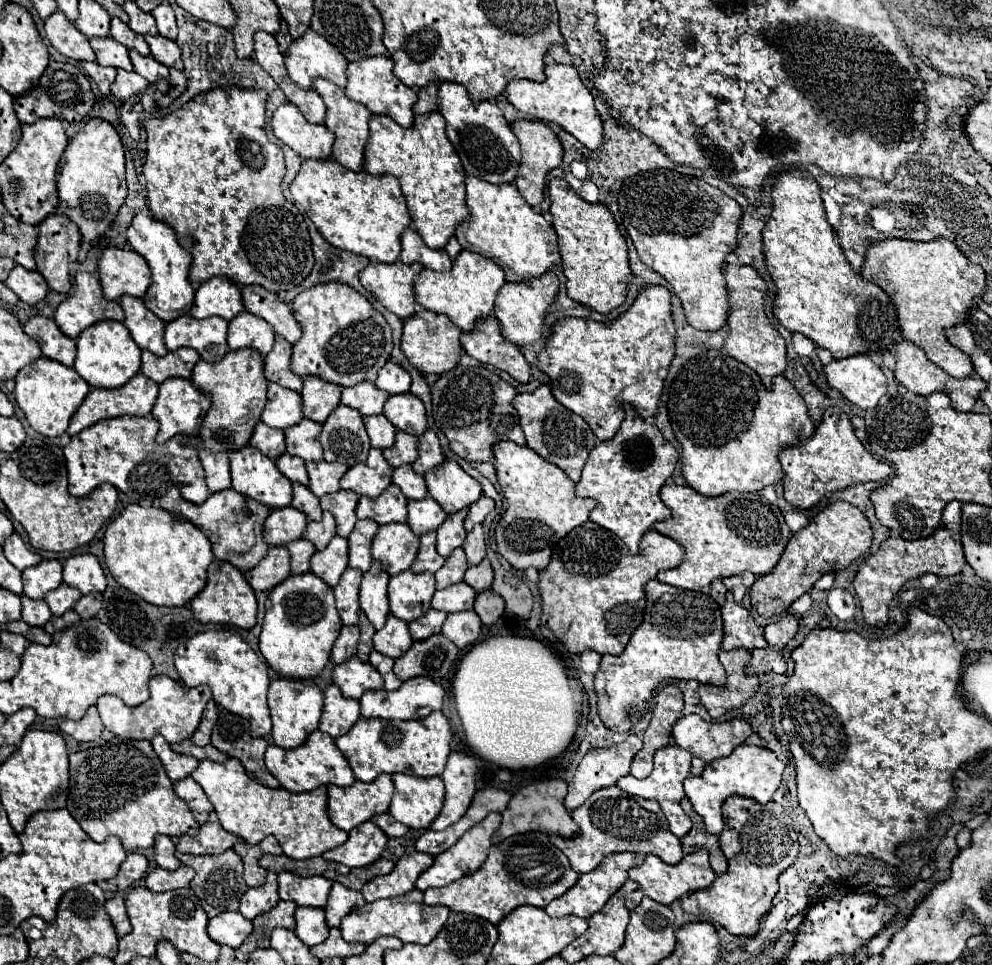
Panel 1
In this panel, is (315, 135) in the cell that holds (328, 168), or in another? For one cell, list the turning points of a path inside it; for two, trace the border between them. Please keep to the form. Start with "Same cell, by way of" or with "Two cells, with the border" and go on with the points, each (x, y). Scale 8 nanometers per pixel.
Two cells, with the border (303, 160), (323, 160), (332, 158)

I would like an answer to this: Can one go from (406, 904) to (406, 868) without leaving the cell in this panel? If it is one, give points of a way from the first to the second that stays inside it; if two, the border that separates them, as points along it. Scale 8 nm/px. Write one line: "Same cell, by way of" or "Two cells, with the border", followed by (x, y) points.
Two cells, with the border (366, 902), (378, 901), (379, 899), (390, 899), (400, 897), (405, 893), (411, 892), (415, 888)

